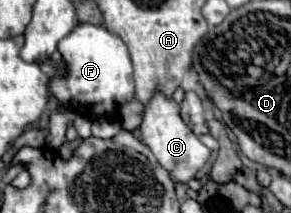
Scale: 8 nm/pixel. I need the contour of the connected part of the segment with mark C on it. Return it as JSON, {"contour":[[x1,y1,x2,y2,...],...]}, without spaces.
{"contour":[[156,89,150,97,150,101,142,109,142,123,140,123,142,141,150,147,154,157,160,161,162,167,166,167,174,181,190,181,202,165,210,157,210,149,200,143,200,139,192,133,192,129,182,121,180,117,180,103,176,103,172,97,166,97,160,89]]}

